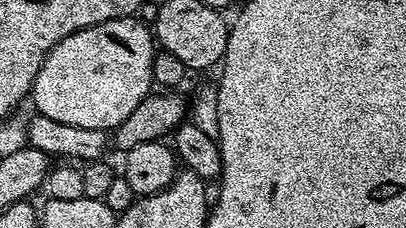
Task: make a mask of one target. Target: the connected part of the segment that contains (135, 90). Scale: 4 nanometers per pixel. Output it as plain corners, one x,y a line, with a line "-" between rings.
126,16
69,34
69,38
43,59
33,89
34,111
45,118
53,118
53,122
65,122
69,126
114,130
129,118
129,114
133,114
133,110
137,110
144,98
152,95
151,67
156,53
157,41
152,29
139,18

